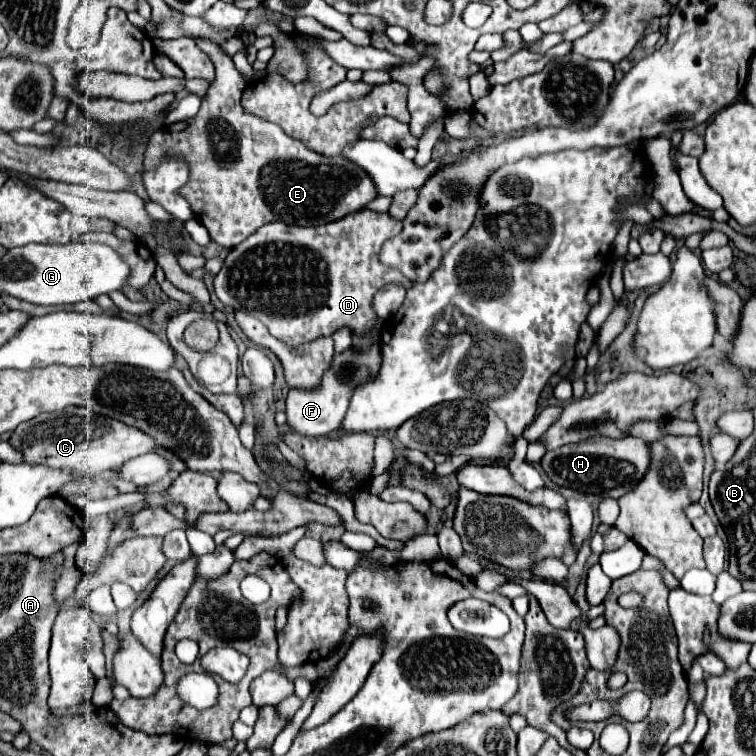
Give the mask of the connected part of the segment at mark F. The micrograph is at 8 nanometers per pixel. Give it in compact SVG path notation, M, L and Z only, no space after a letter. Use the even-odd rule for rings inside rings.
M372 346L364 352L348 348L340 354L334 354L330 368L322 374L320 384L312 390L300 390L300 388L292 388L288 392L286 398L286 416L288 416L288 424L294 432L300 432L304 436L312 436L312 438L320 438L320 436L332 436L338 432L338 428L342 426L342 420L348 412L350 406L350 398L352 392L356 390L356 386L366 384L368 380L372 380L376 376L376 372L380 370L380 348Z

